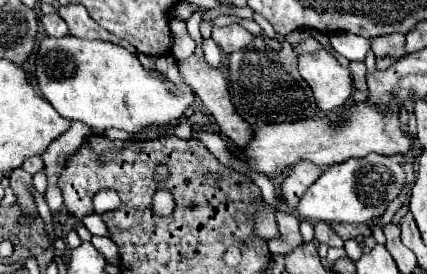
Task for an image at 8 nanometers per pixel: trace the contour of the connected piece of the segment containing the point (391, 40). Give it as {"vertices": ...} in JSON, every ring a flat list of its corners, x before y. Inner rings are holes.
{"vertices":[[392,33,392,35,384,35,384,37,376,37,372,39,372,51,376,57,388,57,392,61,398,61,400,57,404,57,404,35]]}

